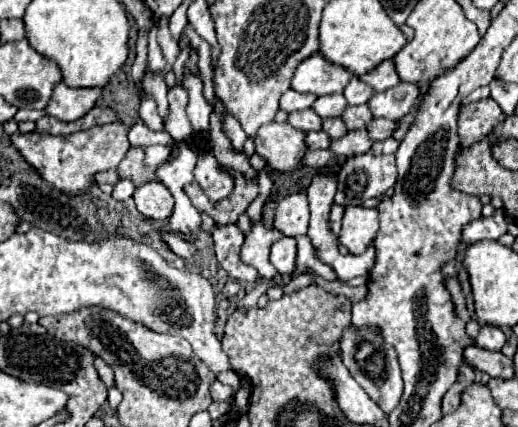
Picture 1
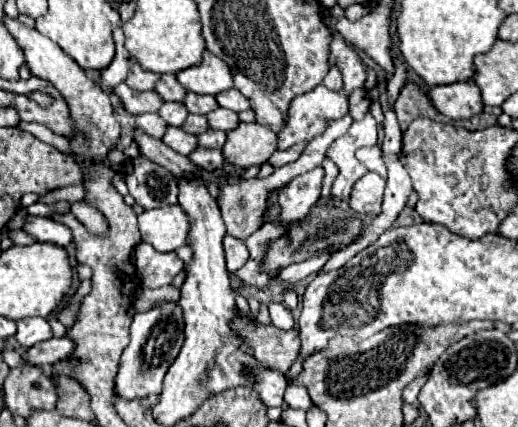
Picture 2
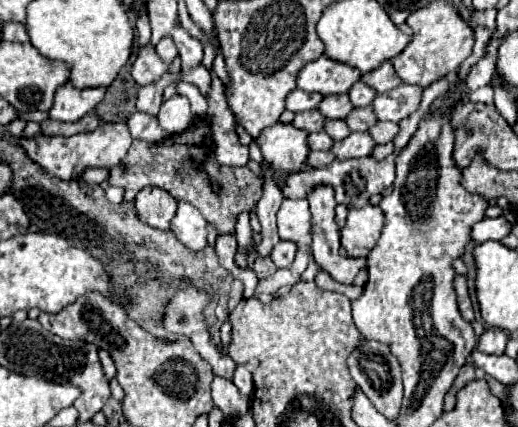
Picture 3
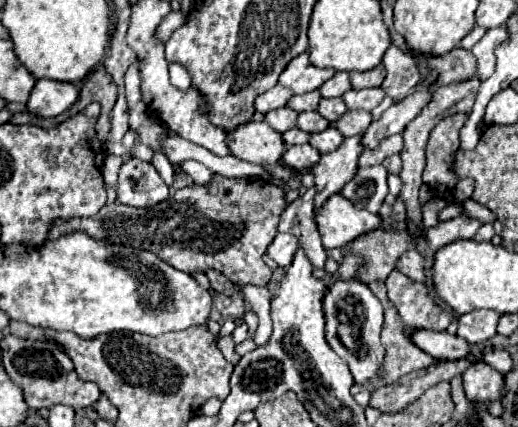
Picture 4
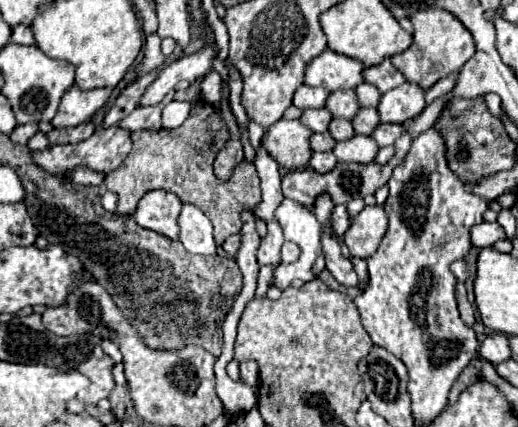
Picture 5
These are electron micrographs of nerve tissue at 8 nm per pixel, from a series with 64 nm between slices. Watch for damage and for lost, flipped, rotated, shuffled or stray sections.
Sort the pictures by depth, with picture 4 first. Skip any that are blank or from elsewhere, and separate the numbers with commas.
4, 2, 1, 3, 5

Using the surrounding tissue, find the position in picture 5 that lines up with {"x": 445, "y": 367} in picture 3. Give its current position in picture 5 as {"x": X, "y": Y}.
{"x": 448, "y": 368}

